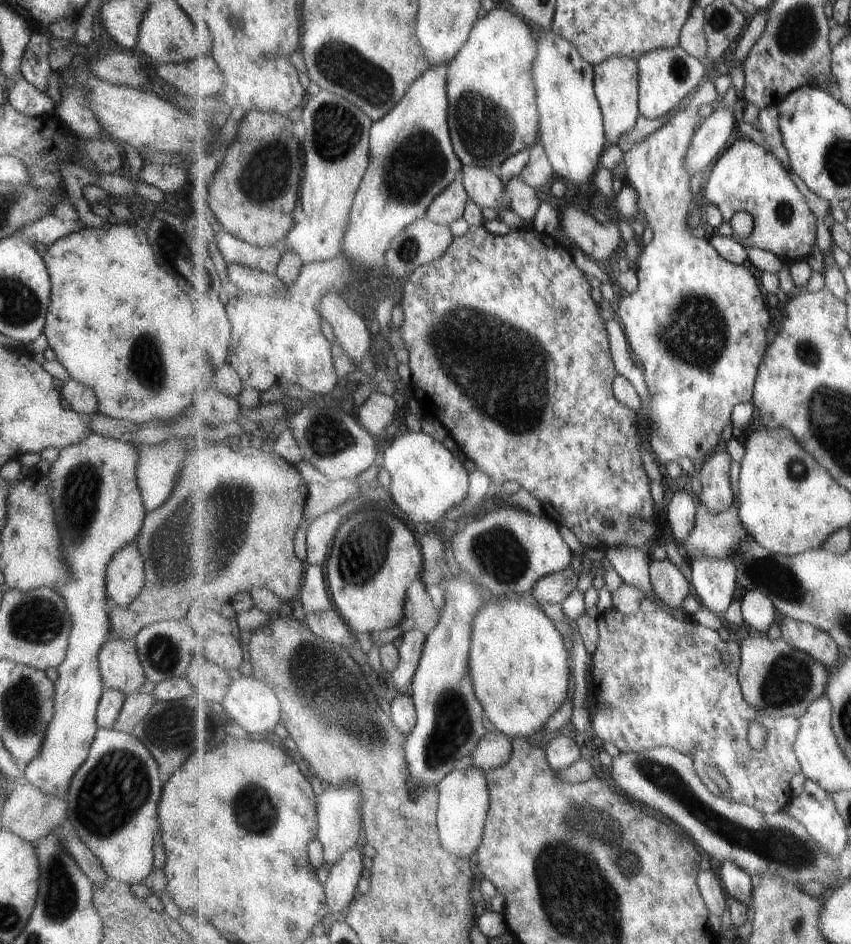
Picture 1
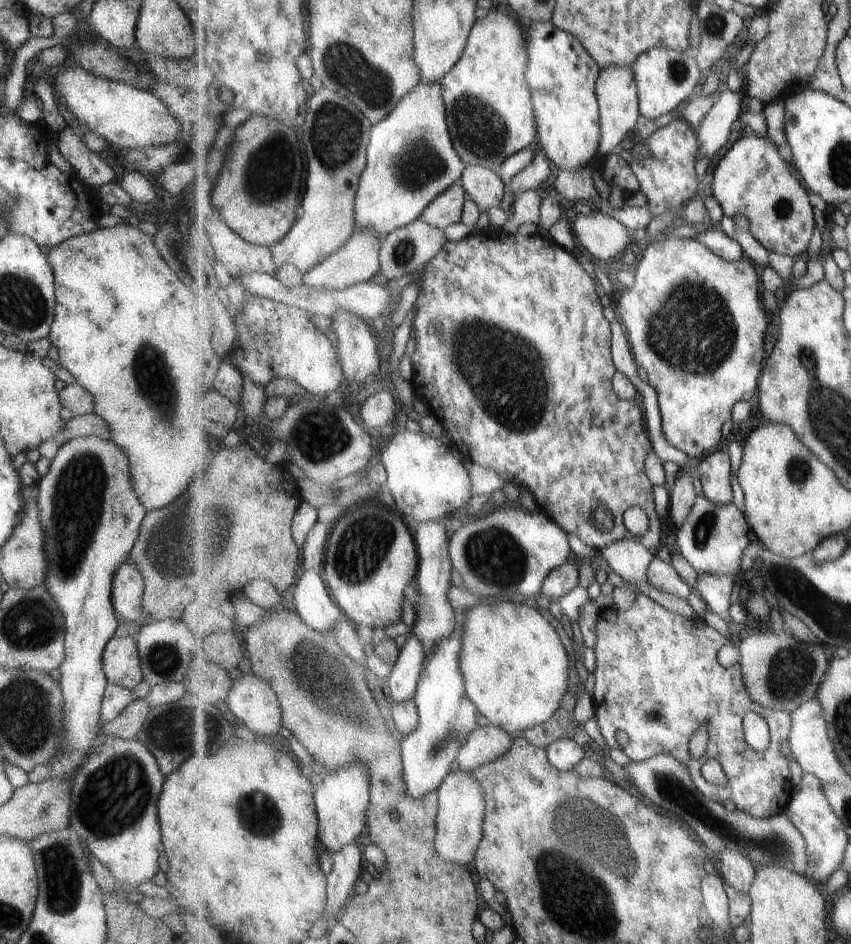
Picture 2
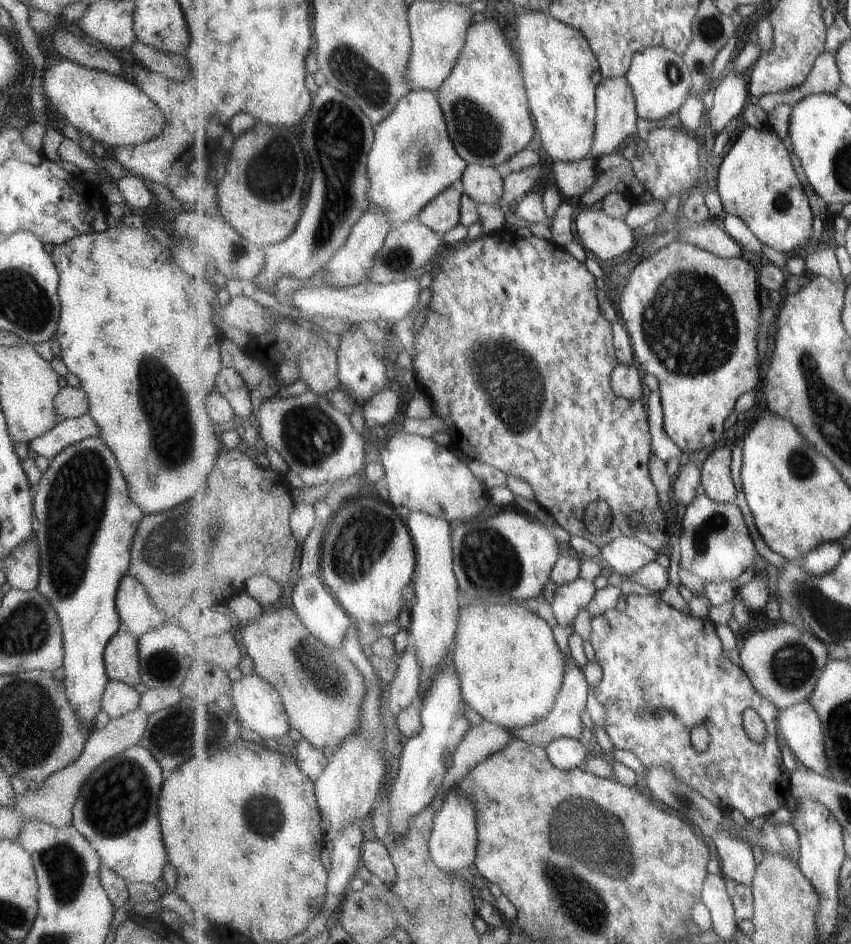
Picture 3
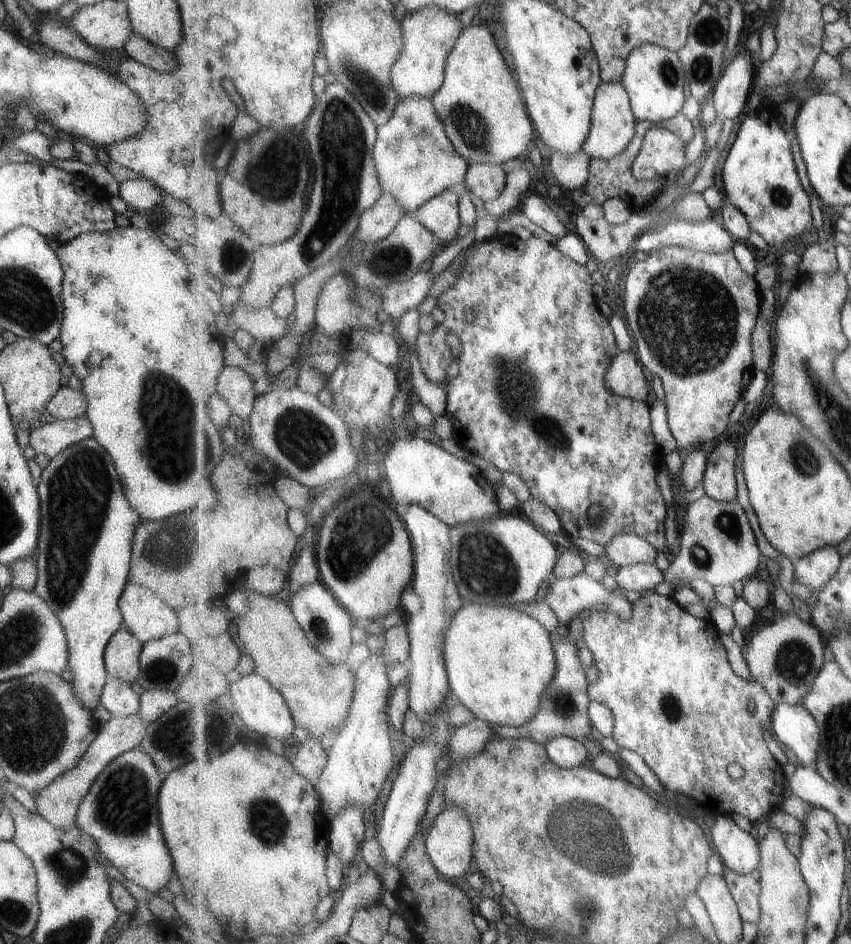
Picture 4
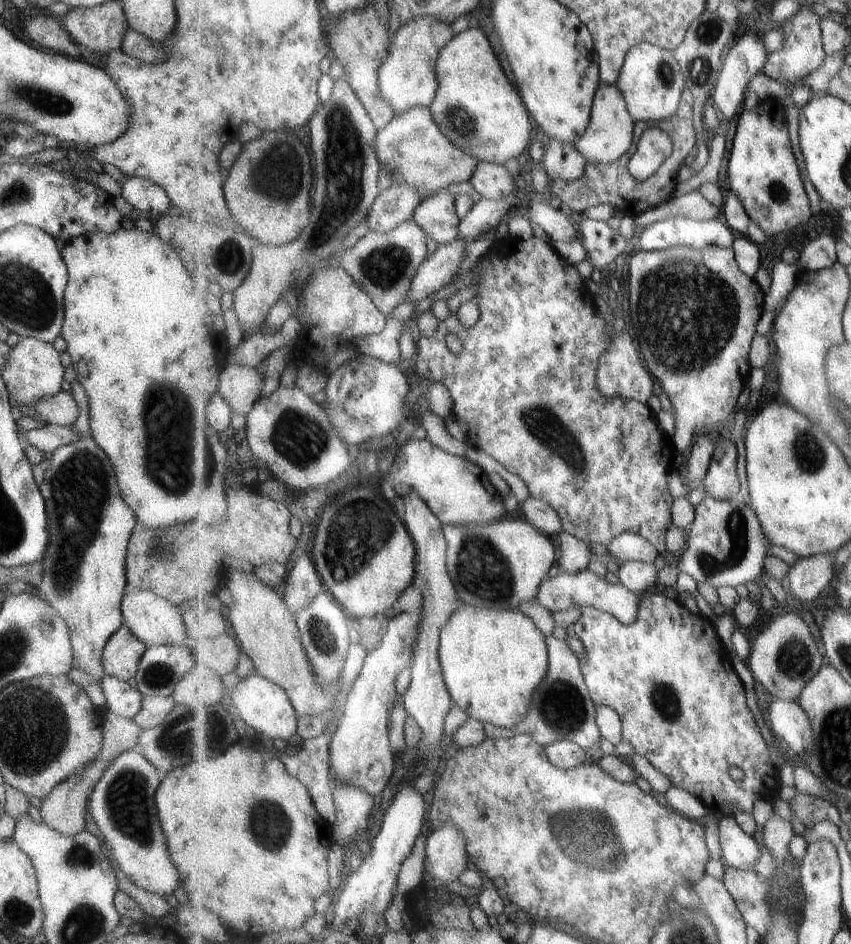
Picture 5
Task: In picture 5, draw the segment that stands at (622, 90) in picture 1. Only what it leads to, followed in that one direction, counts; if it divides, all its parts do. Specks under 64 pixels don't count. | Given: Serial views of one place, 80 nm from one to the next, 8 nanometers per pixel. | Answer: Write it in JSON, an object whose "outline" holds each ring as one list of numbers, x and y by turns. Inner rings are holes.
{"outline":[[602,82,594,98,591,124,575,146,589,163,612,163,619,160,631,148,633,130,635,119,629,112,624,94,617,85,606,85]]}

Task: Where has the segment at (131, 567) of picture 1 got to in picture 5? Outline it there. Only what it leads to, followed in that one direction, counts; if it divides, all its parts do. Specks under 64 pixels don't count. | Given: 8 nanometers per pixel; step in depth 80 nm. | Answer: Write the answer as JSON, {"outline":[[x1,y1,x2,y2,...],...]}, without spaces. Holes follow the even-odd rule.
{"outline":[[129,589,121,597,120,613,125,625,141,642,146,645,178,644,189,646,182,621,182,608,167,602,149,589]]}

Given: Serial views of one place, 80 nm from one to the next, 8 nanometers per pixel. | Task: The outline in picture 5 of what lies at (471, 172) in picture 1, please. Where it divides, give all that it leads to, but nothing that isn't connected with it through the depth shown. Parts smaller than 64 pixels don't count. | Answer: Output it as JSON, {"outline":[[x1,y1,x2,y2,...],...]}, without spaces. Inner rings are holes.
{"outline":[[479,162,469,181,481,198,499,200,517,190,515,177,509,174,505,166,497,163]]}

